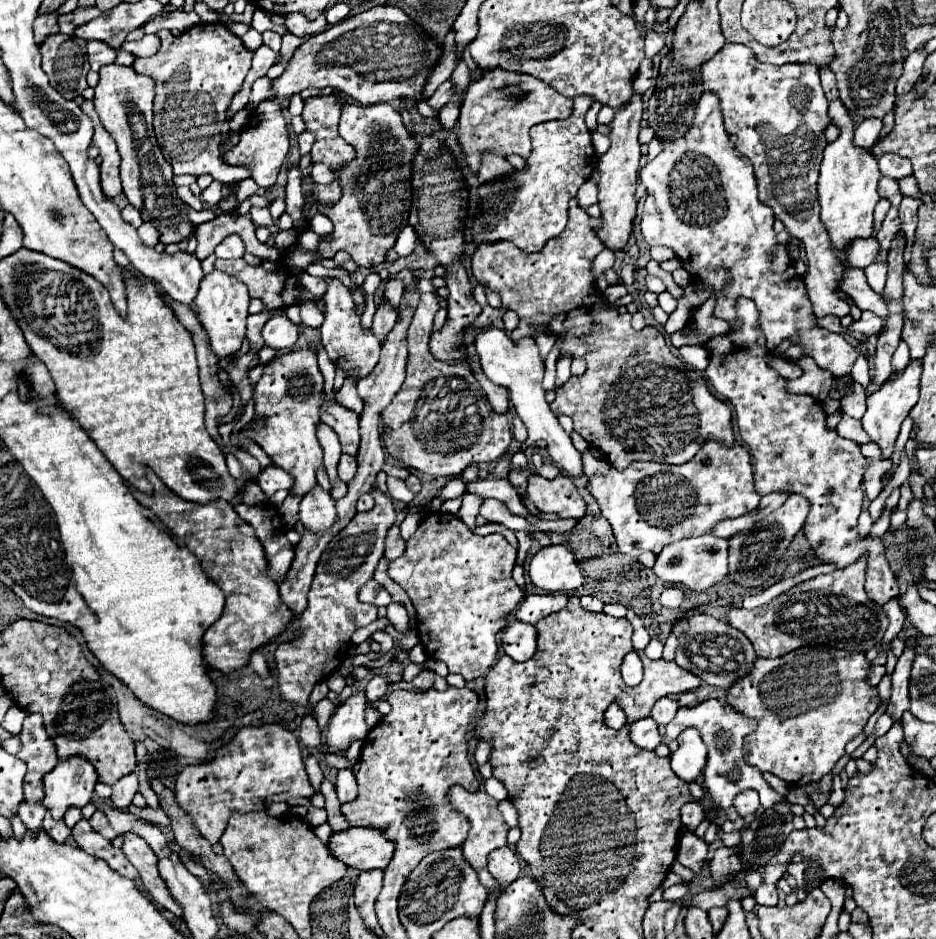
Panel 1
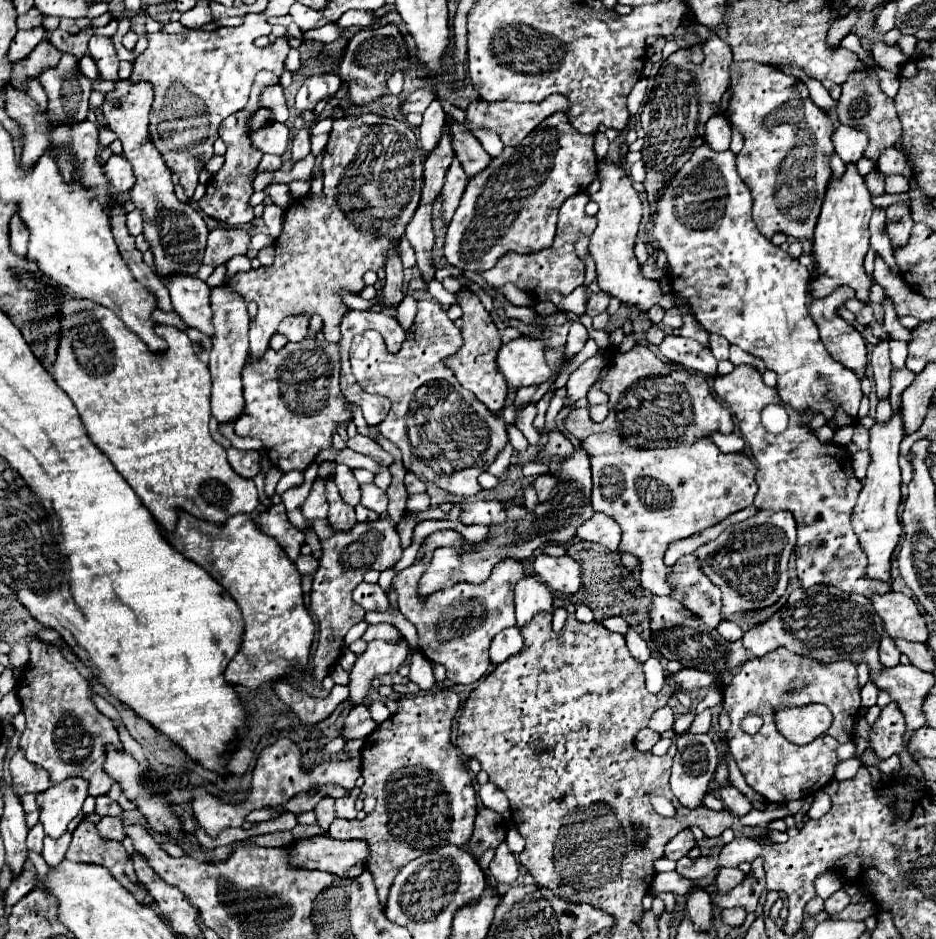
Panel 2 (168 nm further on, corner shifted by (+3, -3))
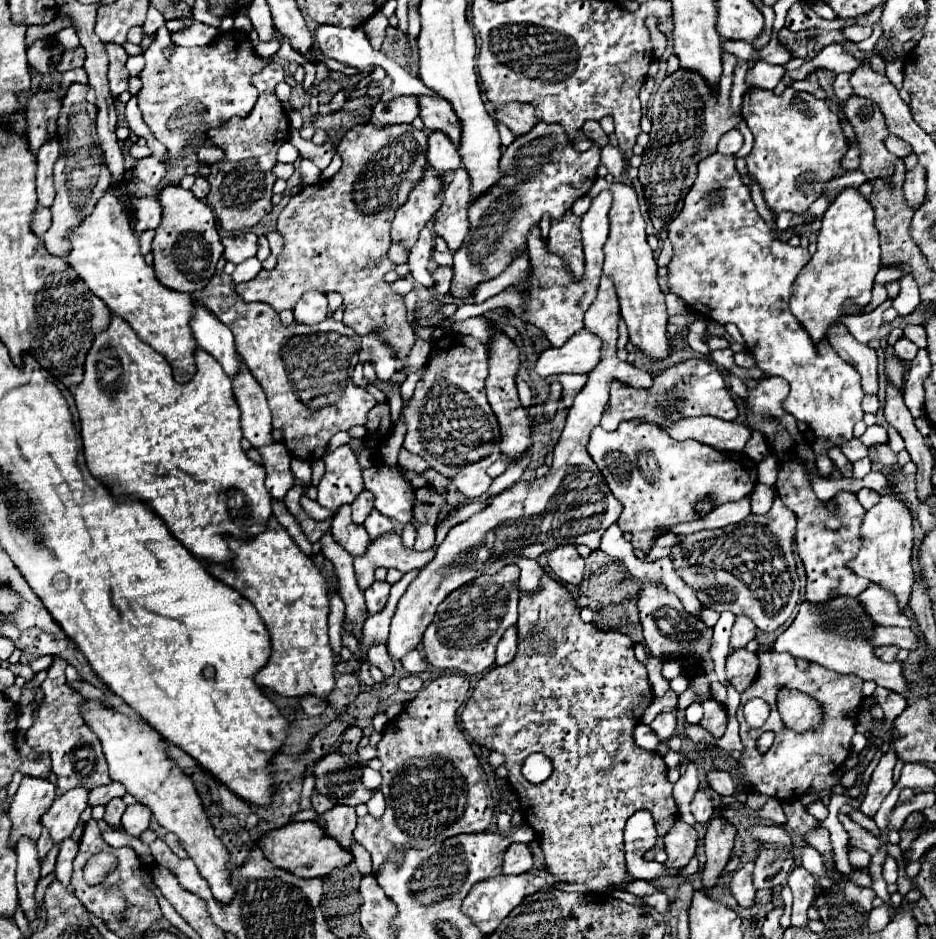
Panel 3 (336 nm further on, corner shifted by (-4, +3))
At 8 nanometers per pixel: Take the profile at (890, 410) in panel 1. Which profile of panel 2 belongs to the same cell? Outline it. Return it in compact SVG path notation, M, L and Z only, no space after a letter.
M893 411L889 421L881 421L881 423L873 423L873 427L869 429L871 435L871 445L869 445L869 453L871 453L871 463L867 469L867 477L863 479L863 489L859 493L857 505L853 509L853 529L867 553L869 559L869 567L867 567L867 575L881 579L881 581L891 581L891 553L901 537L901 525L899 525L899 517L897 517L897 507L901 501L901 473L899 473L899 443L903 439L903 413L901 411Z

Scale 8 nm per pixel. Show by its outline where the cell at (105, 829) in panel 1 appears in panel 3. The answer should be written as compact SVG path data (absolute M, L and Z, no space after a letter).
M134 803L134 805L126 807L126 813L122 817L124 831L134 835L134 837L140 837L148 829L150 817L152 817L152 813L144 805L140 805L140 803Z

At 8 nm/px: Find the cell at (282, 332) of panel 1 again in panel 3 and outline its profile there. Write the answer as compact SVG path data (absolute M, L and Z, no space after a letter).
M308 291L294 307L294 319L298 323L314 325L328 317L328 299L320 291Z

